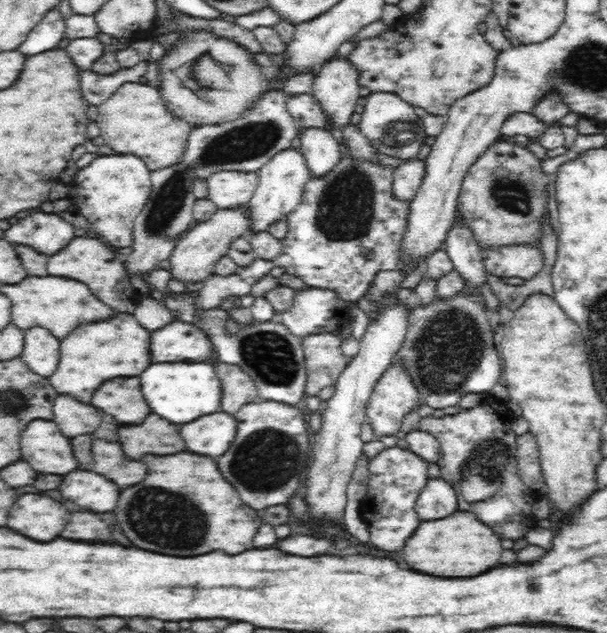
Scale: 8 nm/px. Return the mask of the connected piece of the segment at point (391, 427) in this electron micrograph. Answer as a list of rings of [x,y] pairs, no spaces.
[[[399,360],[390,365],[389,369],[385,371],[382,379],[378,381],[372,397],[366,406],[367,423],[372,427],[375,437],[382,437],[384,435],[395,435],[402,425],[402,419],[416,410],[421,404],[421,392],[417,390],[416,384],[413,383],[412,376],[406,368],[406,364]]]

